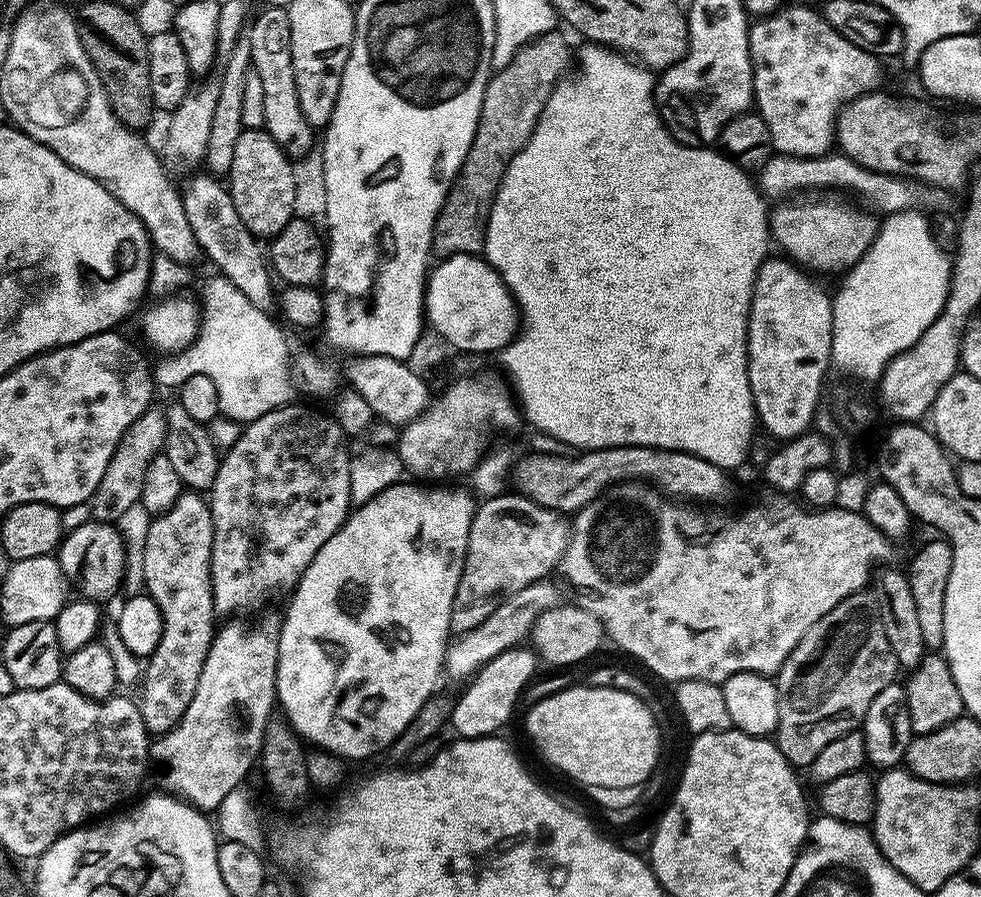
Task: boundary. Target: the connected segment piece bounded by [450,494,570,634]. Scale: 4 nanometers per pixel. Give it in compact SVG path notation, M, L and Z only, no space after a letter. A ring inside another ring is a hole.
M505 494L487 497L477 507L470 526L468 553L464 559L462 578L458 582L458 590L454 594L454 602L450 610L451 631L459 634L474 630L474 626L482 626L482 622L486 622L486 618L490 618L490 614L494 614L498 606L502 606L502 602L526 590L526 586L545 579L549 575L548 571L551 568L553 571L564 557L569 531L569 521L561 513L534 503L527 496Z

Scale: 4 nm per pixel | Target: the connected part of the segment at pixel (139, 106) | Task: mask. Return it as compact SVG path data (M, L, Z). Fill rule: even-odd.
M78 30L82 38L82 46L94 62L94 70L102 78L102 86L108 95L110 106L114 110L117 118L125 122L130 122L130 128L133 130L144 130L144 127L152 120L154 105L152 95L150 94L150 66L148 65L148 54L136 56L132 50L122 48L112 36L108 40L98 40L92 36L88 30Z

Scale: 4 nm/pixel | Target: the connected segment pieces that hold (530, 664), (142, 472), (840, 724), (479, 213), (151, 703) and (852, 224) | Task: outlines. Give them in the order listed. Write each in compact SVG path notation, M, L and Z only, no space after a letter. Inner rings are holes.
M517 646L507 648L489 664L484 665L467 681L468 689L457 698L456 705L451 705L450 724L451 727L456 727L455 735L466 740L478 740L496 734L496 731L511 718L524 687L531 682L536 672L536 664L538 665L538 657L531 647Z
M149 406L138 419L122 434L114 454L110 458L110 466L106 466L106 474L102 474L102 482L94 490L90 505L93 521L101 524L116 524L133 507L139 505L142 494L142 482L146 482L146 466L161 455L168 423L164 417L163 407Z
M871 591L847 596L794 646L774 679L778 690L778 726L774 742L797 769L807 769L842 734L857 731L870 702L897 679L898 665L887 642L879 602Z
M553 30L543 32L538 39L523 44L510 64L489 76L474 142L462 162L459 176L448 191L442 210L436 216L432 250L437 257L483 253L492 197L498 194L498 186L514 154L526 146L536 119L542 114L556 85L567 73L564 71L571 60L573 63L574 48L572 52L560 30Z
M185 490L170 510L155 517L151 521L148 533L144 536L144 557L140 560L140 568L144 571L144 584L147 595L158 602L158 610L162 610L162 642L158 642L158 650L147 657L144 668L144 693L138 696L140 713L144 725L153 737L159 738L186 714L186 706L190 706L190 698L198 690L198 678L202 674L202 666L206 662L206 654L210 654L212 640L218 631L218 613L214 606L212 579L210 578L210 554L214 542L214 518L212 505L204 500L199 491Z
M800 194L795 198L785 199L777 208L773 207L770 212L770 236L773 241L780 243L780 248L785 257L791 258L799 265L813 270L817 268L820 272L847 273L866 254L870 242L874 242L878 220L871 211L857 206L844 198L837 198L832 194Z

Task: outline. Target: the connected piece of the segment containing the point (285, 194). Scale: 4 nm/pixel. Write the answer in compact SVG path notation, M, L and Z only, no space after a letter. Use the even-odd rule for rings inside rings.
M245 128L238 146L234 146L234 162L226 177L226 187L234 198L238 218L257 238L276 236L294 219L296 172L291 162L289 153L264 128Z

